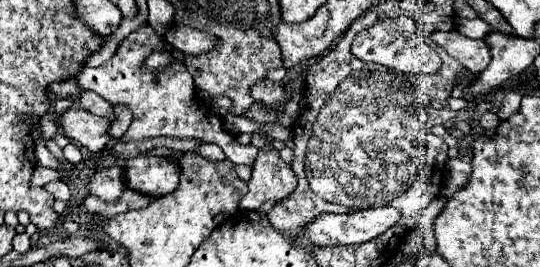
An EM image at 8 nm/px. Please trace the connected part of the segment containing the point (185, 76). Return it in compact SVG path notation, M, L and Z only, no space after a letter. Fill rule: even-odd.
M148 24L132 32L128 38L124 38L118 46L118 52L102 66L98 68L84 68L76 78L78 84L84 90L90 90L110 104L124 104L132 112L132 124L128 132L124 134L126 140L142 140L142 138L156 138L156 136L170 136L170 138L194 138L200 142L210 142L222 148L226 158L232 164L248 164L252 166L258 148L248 144L242 146L236 142L232 134L226 134L222 128L222 118L214 114L214 110L206 104L190 104L196 102L196 86L192 76L186 72L186 66L182 62L172 60L172 66L164 68L164 72L144 72L144 58L148 52L154 52L158 48L166 48L164 38L156 34Z

